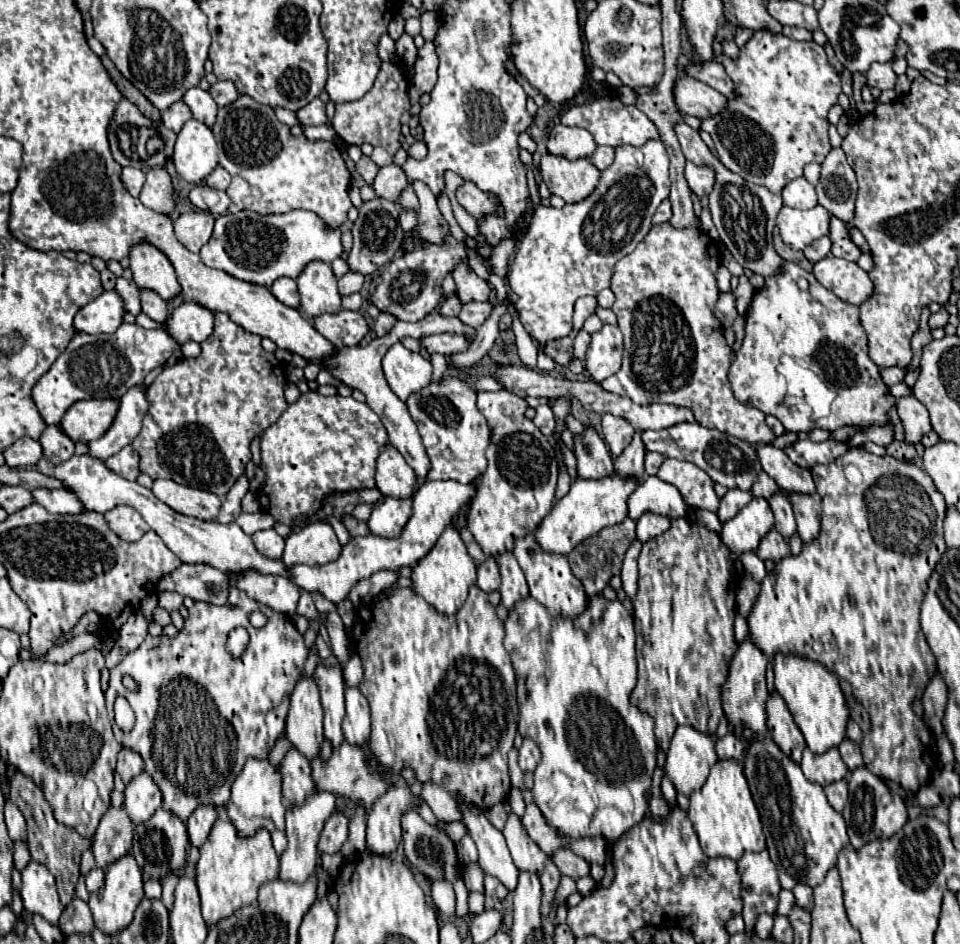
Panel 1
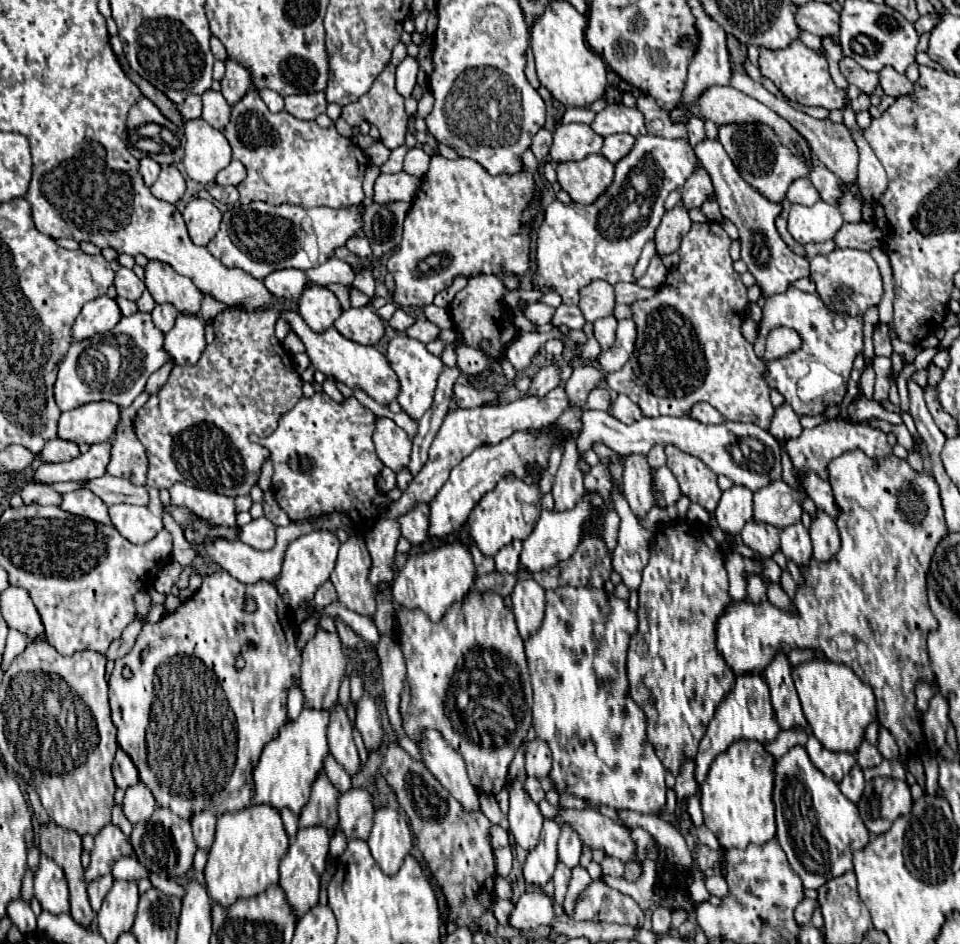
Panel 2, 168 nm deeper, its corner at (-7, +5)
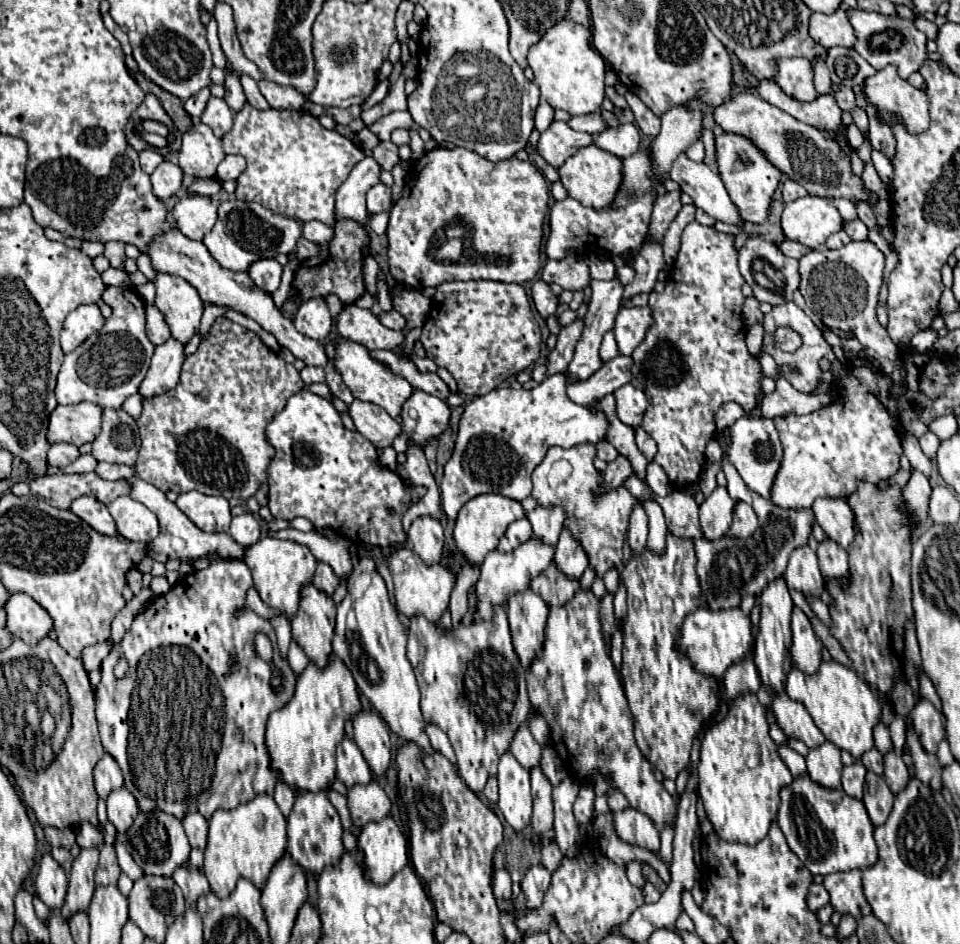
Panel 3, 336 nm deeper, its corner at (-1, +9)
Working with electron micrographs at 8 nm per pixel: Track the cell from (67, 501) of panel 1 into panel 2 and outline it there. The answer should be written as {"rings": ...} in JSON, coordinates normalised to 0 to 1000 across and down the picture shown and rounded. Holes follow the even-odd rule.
{"rings":[[[76,519],[64,525],[64,540],[74,542],[78,547],[89,547],[95,549],[99,553],[105,555],[116,555],[114,544],[111,544],[111,536],[105,528],[101,528],[95,519]]]}

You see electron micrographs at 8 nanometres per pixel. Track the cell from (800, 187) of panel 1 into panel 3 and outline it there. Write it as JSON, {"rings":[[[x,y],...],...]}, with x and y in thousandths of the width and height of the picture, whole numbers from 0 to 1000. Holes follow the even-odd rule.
{"rings":[[[822,189],[816,193],[816,214],[818,216],[822,216],[822,214],[826,214],[830,210],[836,210],[836,208],[841,208],[841,201],[836,197],[832,197],[830,193],[826,193]]]}

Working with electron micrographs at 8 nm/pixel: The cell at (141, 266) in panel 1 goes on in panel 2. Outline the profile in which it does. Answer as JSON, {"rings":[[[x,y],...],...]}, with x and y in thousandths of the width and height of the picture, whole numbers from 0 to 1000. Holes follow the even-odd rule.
{"rings":[[[155,275],[153,282],[151,282],[151,303],[155,307],[155,311],[159,314],[159,318],[164,322],[172,322],[172,320],[178,320],[186,331],[193,331],[193,333],[205,333],[209,328],[209,320],[211,320],[211,311],[209,307],[203,305],[201,297],[195,294],[195,292],[189,292],[184,290],[176,280],[172,278],[166,278],[166,275]]]}

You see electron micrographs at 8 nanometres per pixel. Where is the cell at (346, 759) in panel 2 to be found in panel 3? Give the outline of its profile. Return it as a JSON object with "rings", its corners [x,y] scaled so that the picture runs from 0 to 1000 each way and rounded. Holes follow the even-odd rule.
{"rings":[[[357,782],[351,794],[351,826],[361,835],[370,831],[384,831],[389,824],[376,794],[364,782]]]}

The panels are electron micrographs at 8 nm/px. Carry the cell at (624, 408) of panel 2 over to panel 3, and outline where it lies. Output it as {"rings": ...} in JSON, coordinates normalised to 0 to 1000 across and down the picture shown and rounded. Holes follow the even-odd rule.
{"rings":[[[651,407],[645,413],[641,413],[641,422],[643,422],[643,439],[647,447],[664,453],[676,430],[672,415],[661,411],[659,407]]]}

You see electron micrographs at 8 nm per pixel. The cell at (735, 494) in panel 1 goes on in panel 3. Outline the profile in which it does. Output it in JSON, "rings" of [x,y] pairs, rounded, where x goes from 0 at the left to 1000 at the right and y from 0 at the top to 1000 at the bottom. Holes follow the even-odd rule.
{"rings":[[[747,515],[745,521],[728,536],[728,555],[734,572],[749,572],[761,557],[766,530],[757,523],[757,517]]]}

